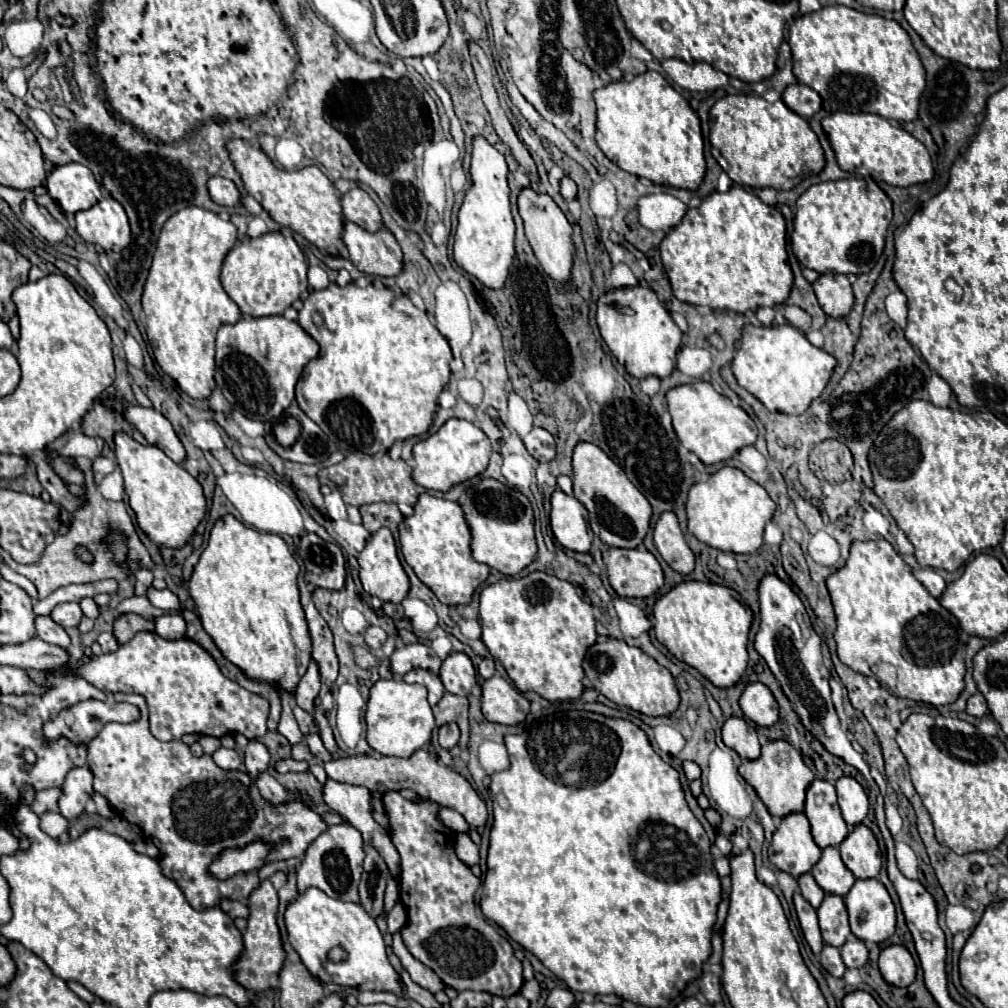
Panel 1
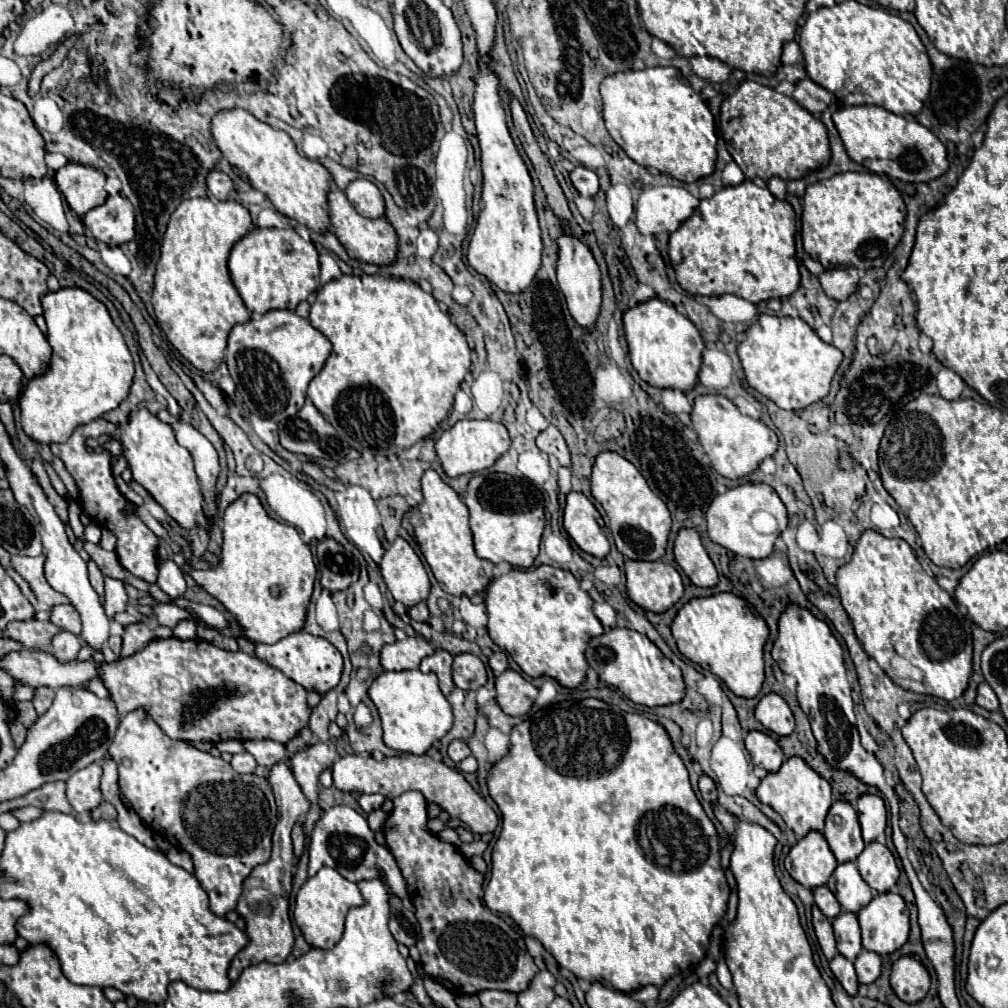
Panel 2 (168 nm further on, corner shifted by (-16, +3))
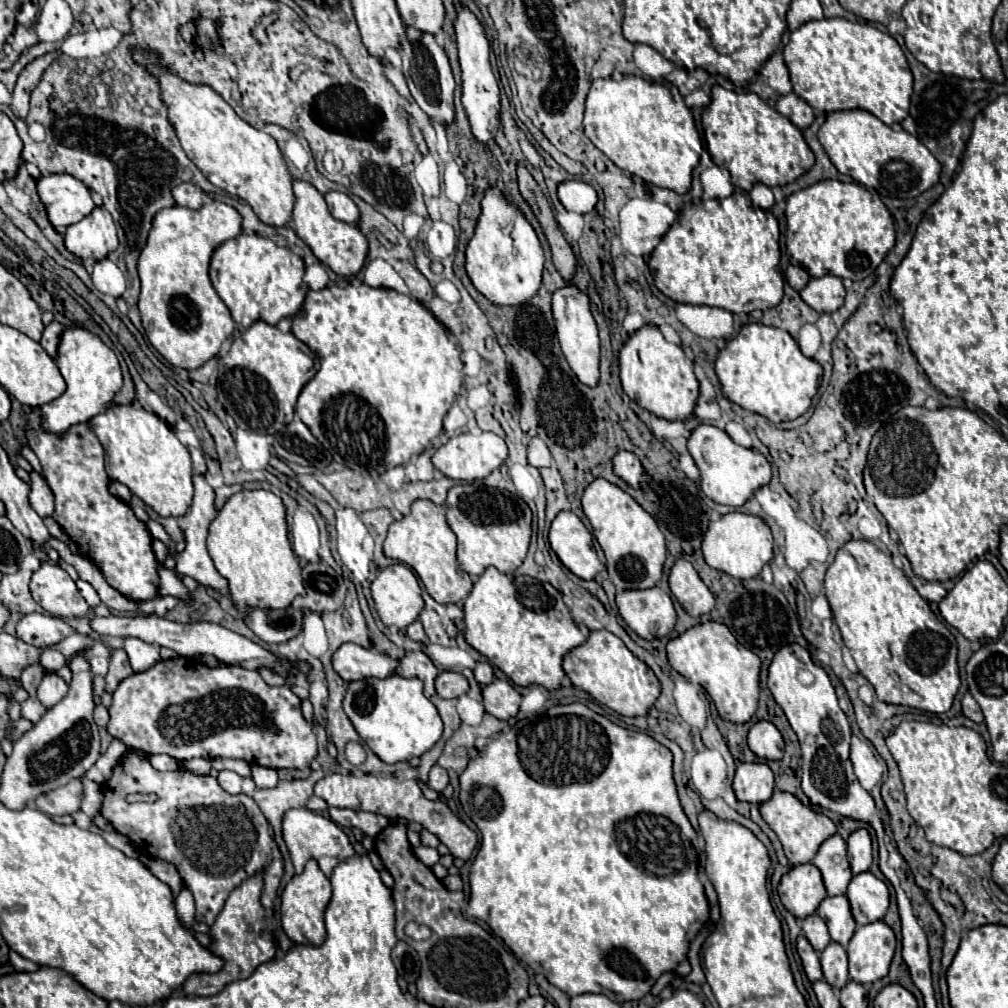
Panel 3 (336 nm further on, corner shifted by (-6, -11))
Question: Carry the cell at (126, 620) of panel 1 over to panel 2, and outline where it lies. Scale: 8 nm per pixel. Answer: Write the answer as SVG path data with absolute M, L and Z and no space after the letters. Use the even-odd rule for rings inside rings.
M138 620L134 624L130 624L126 630L124 630L124 644L122 644L122 654L120 656L128 656L128 654L134 654L136 650L140 650L140 646L148 644L152 638L168 638L172 636L172 630L168 626L154 626L150 628L146 622Z

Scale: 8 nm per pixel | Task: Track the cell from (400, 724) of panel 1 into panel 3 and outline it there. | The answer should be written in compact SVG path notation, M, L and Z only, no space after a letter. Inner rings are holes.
M392 674L388 678L348 682L342 706L360 738L386 764L422 756L442 736L442 718L436 706L422 694L422 682L418 678Z

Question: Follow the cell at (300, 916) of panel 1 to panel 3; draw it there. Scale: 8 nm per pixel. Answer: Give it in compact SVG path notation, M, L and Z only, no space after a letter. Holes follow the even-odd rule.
M308 860L302 874L294 874L292 880L282 890L282 928L294 944L318 944L322 940L324 924L322 924L322 908L326 908L326 900L330 900L330 880L318 868L316 860Z

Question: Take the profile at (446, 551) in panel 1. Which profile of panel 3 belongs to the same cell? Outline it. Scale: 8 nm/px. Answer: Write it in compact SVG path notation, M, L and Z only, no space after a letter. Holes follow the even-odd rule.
M416 500L408 516L390 524L384 540L384 556L412 568L424 582L426 592L440 604L460 604L470 594L472 578L456 562L456 536L446 524L444 506L430 500Z

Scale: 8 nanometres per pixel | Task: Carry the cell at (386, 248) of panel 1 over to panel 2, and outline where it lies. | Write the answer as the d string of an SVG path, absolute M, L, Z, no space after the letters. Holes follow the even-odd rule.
M334 188L328 196L330 200L330 218L332 218L332 232L338 236L338 240L342 242L342 246L346 248L346 252L362 262L370 262L370 264L378 264L378 266L388 266L392 262L396 262L398 256L398 234L392 228L392 224L386 218L364 218L360 216L352 204L348 202L346 194L338 188Z

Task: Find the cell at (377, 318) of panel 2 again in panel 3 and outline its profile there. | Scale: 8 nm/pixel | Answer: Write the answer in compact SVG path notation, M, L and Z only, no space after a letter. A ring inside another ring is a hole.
M360 284L360 286L326 286L318 292L310 290L308 296L306 296L306 302L302 306L302 310L294 316L292 320L292 334L296 334L296 338L300 342L304 342L320 360L320 370L316 372L316 376L302 388L300 396L298 396L298 404L296 404L296 414L300 416L300 420L310 428L310 432L318 438L318 442L332 454L332 458L342 464L342 466L348 466L350 470L354 472L376 472L376 474L382 474L394 466L400 466L400 464L406 464L414 454L420 454L428 448L428 444L440 434L442 430L442 420L444 416L448 414L454 398L458 396L458 390L462 386L462 380L464 380L464 364L462 364L462 358L460 358L460 350L450 342L448 334L446 334L446 326L442 322L438 322L434 318L434 314L422 306L420 302L416 302L414 298L410 296L404 296L404 294L398 294L394 290L388 290L388 288L372 288L372 286L366 286L366 284Z

